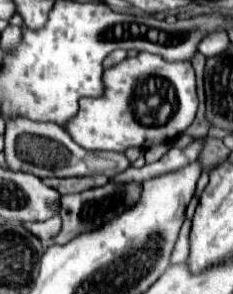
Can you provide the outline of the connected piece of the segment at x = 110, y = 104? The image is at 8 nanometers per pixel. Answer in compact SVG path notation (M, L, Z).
M139 52L121 64L105 70L105 94L101 98L83 98L77 116L65 126L71 138L87 150L123 152L131 146L143 150L171 142L185 132L197 112L195 72L191 62L169 62L163 56Z

